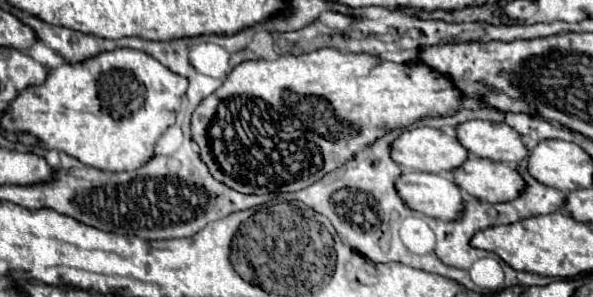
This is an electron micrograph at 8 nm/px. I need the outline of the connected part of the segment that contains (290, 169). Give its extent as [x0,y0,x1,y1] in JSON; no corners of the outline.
[191,48,461,194]

